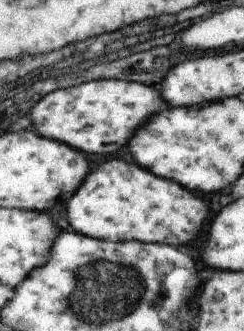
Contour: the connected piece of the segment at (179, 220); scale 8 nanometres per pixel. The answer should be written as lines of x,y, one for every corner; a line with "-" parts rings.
119,159
95,165
65,207
71,227
83,235
113,242
133,239
169,245
189,245
211,213
209,201
179,183

